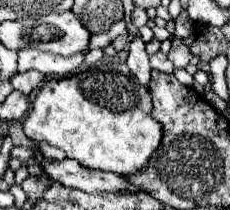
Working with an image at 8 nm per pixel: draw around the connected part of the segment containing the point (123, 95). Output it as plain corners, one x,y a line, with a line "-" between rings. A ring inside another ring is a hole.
106,62
66,80
46,82
22,124
30,140
46,140
62,148
68,158
88,170
104,170
120,176
142,172
164,136
162,124
152,118
152,96
132,78
122,62

